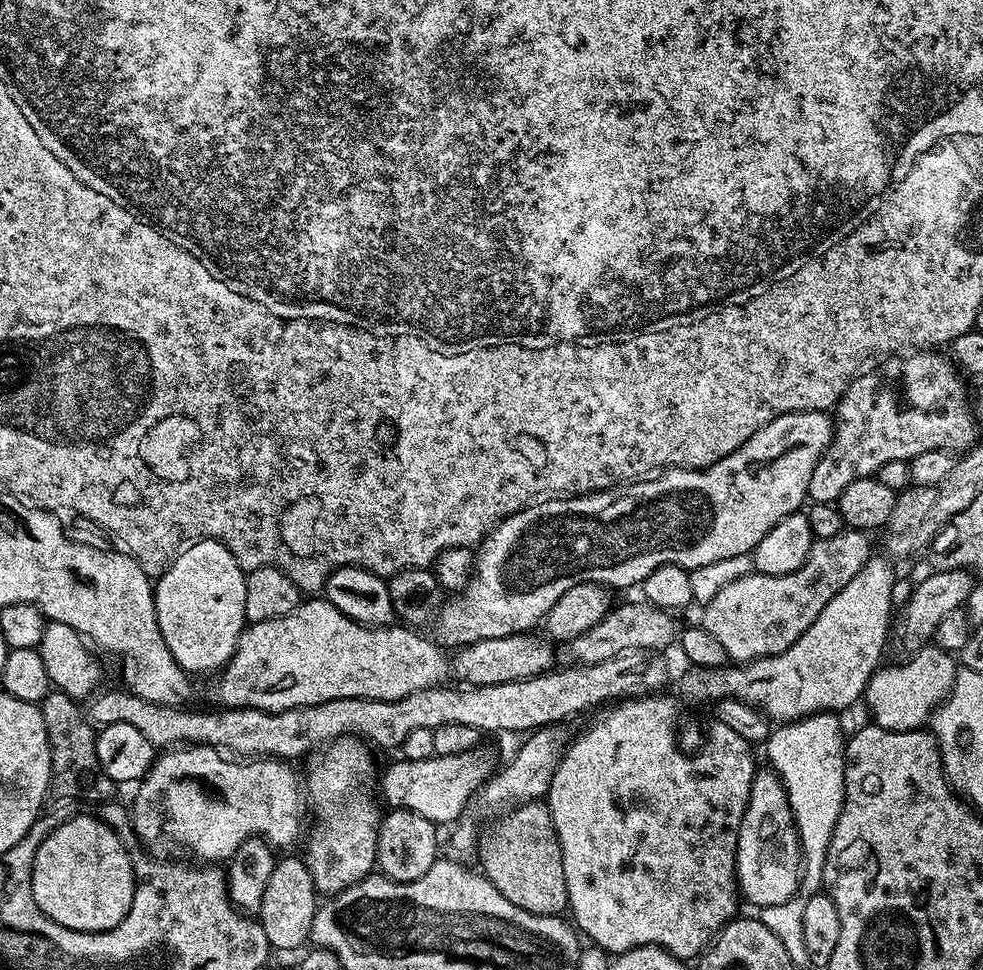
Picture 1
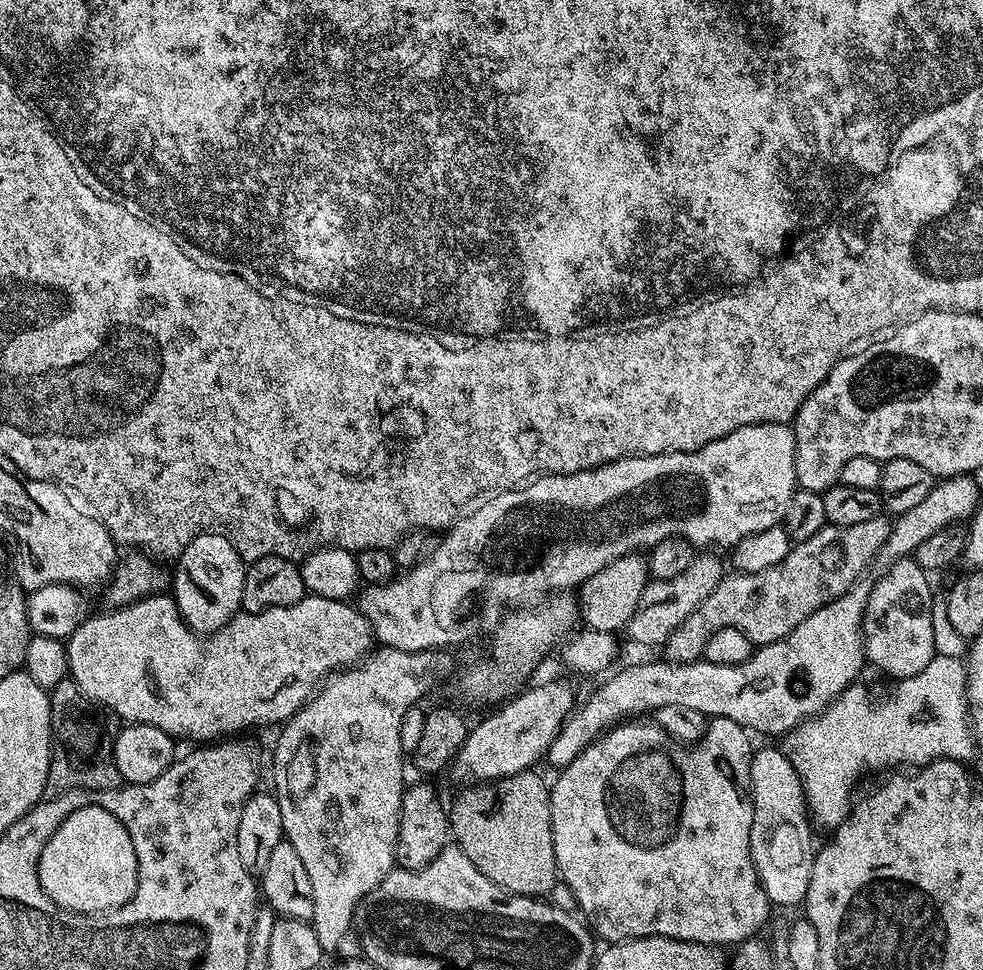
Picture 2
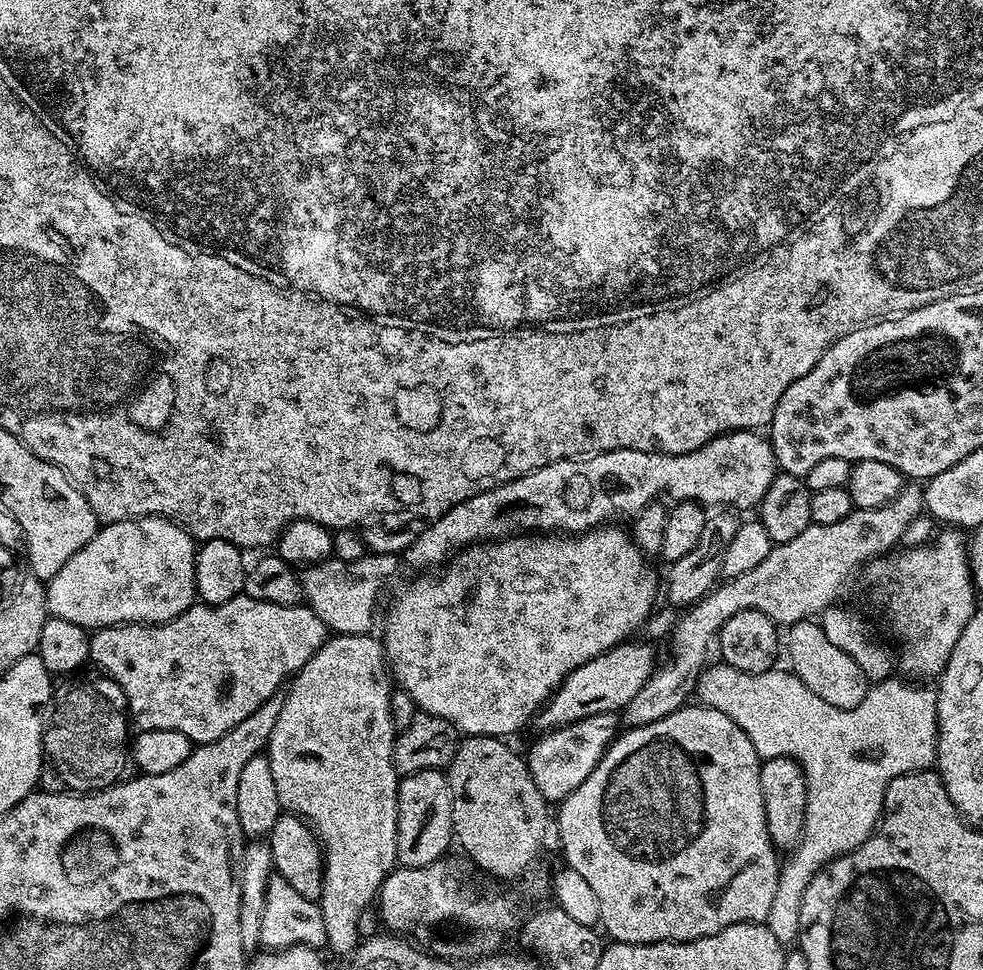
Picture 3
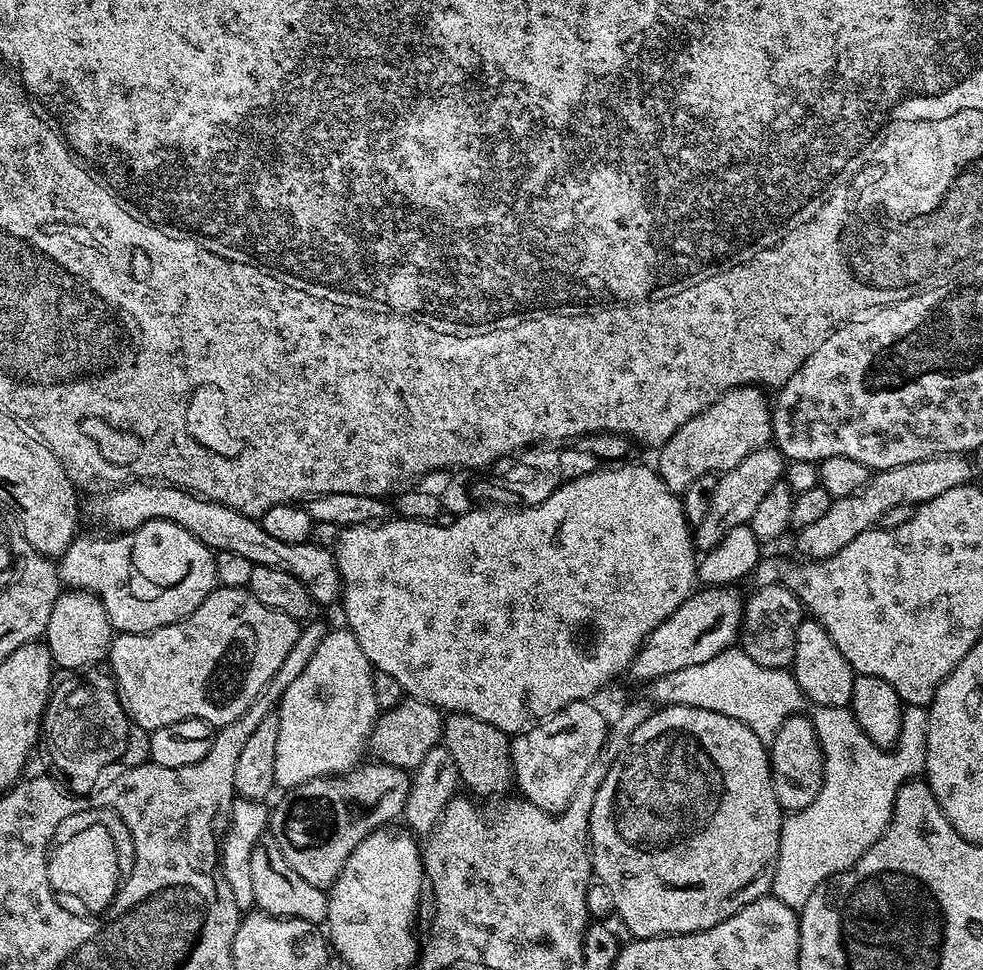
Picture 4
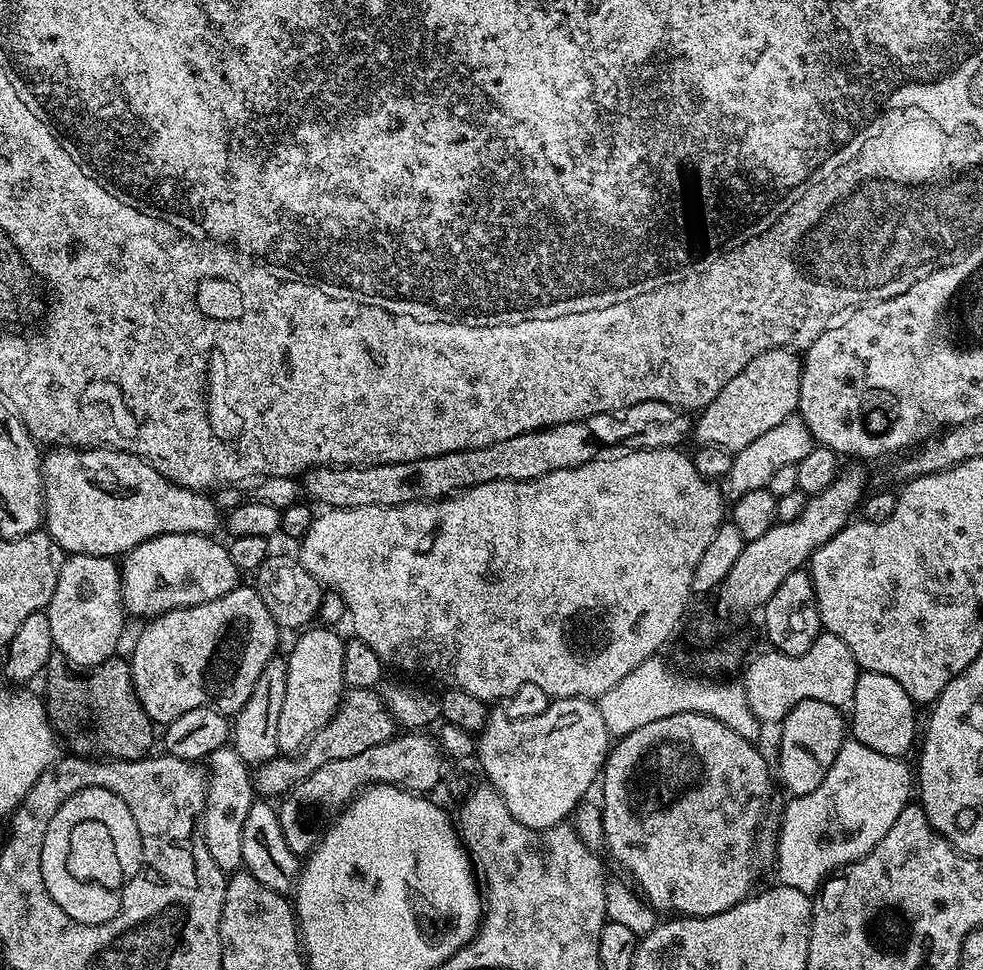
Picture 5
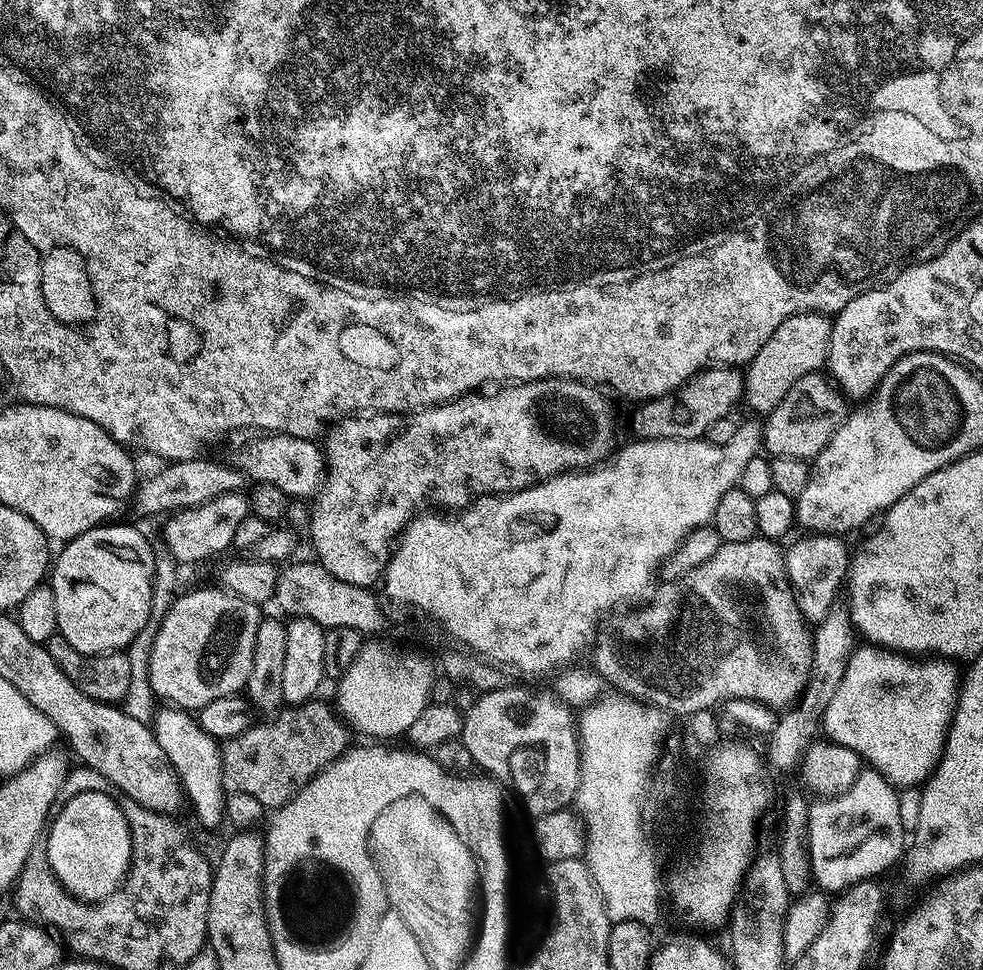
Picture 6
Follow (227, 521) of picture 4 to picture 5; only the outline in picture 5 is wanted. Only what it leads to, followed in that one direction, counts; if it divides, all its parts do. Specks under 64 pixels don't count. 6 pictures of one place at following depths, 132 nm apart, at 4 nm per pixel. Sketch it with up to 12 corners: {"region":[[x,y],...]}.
{"region":[[56,446],[44,518],[65,554],[123,557],[222,512],[147,460]]}

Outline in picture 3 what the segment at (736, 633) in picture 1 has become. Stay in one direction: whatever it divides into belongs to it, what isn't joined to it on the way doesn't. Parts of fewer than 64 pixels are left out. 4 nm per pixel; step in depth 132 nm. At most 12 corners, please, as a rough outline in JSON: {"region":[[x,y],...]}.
{"region":[[923,487],[853,507],[717,584],[670,633],[623,727],[693,699],[720,627],[819,617],[924,511]]}

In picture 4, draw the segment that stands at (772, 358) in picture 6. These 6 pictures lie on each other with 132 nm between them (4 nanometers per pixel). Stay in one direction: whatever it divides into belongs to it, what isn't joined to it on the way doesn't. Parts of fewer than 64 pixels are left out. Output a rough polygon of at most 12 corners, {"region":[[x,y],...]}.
{"region":[[731,388],[686,422],[654,467],[683,494],[769,447],[773,405]]}

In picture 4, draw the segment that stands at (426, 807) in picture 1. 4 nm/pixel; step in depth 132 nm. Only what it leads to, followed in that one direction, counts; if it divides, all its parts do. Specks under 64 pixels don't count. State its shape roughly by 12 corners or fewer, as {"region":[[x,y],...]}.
{"region":[[701,587],[644,639],[627,670],[651,682],[740,639],[745,597]]}

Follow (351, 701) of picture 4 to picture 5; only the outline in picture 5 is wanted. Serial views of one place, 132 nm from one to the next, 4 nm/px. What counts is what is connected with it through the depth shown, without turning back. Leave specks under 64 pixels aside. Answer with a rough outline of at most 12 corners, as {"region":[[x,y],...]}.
{"region":[[309,626],[287,653],[278,746],[296,754],[336,715],[345,637]]}

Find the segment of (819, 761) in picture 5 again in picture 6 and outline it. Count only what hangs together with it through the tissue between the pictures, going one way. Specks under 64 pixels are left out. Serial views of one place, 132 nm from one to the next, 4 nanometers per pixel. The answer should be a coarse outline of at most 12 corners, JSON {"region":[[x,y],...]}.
{"region":[[857,647],[823,735],[904,789],[944,752],[958,672]]}

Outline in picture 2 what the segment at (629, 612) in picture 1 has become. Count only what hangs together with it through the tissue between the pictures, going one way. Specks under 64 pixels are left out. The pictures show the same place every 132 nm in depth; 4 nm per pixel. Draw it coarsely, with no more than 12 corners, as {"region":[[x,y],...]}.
{"region":[[693,555],[675,578],[649,579],[626,635],[667,644],[714,594],[726,569]]}

